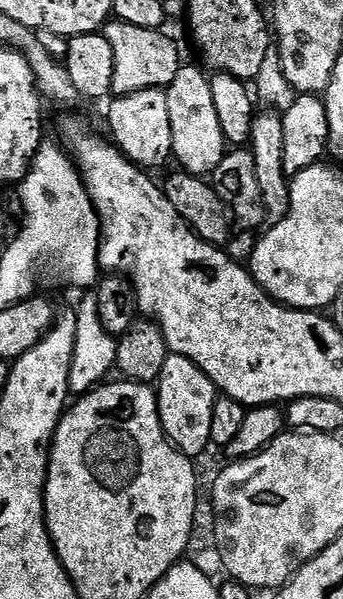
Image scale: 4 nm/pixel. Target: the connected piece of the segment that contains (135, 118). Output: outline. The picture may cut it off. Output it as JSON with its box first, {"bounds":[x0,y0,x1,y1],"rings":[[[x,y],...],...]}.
{"bounds":[107,88,173,170],"rings":[[[150,88],[137,90],[137,94],[115,96],[107,106],[107,124],[111,127],[112,136],[110,139],[135,167],[152,170],[172,163],[173,126],[169,126],[169,98],[164,89]]]}

